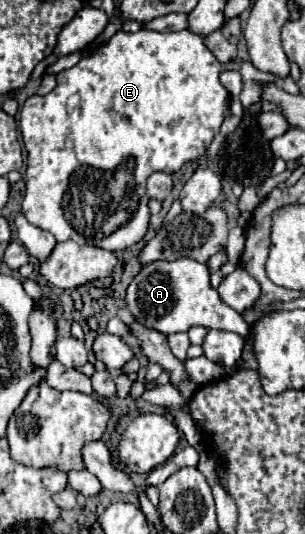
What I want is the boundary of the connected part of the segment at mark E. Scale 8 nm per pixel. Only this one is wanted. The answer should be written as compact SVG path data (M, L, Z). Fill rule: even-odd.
M141 29L137 33L125 33L125 31L119 31L115 33L105 45L101 45L97 51L93 51L91 55L83 57L75 67L67 69L67 71L61 71L57 73L57 87L45 95L45 97L39 97L39 95L33 95L25 101L23 109L21 109L21 117L19 117L19 127L21 127L21 135L23 135L23 141L25 141L25 149L27 149L27 175L25 175L25 183L27 183L27 193L25 193L25 199L23 199L23 215L25 219L39 227L39 229L45 229L49 233L55 235L55 239L61 243L61 241L75 241L75 243L91 243L95 247L103 247L103 249L109 249L109 251L123 251L131 245L135 245L137 241L143 239L143 235L147 233L147 225L149 225L149 199L145 195L145 181L147 177L153 173L153 171L163 171L163 173L175 173L179 171L187 161L195 161L199 159L205 149L209 147L209 143L213 141L213 137L217 135L223 119L225 119L225 109L231 101L231 95L229 91L221 85L219 81L219 75L227 69L239 69L239 63L237 61L227 61L227 63L221 63L213 57L213 53L205 47L203 43L203 37L201 35L195 35L191 31L177 31L177 33L159 33L159 31L147 31L147 29ZM125 167L125 183L119 183L119 185L125 185L123 189L123 195L119 201L111 199L111 185L113 181L121 175ZM89 169L103 169L103 179L99 179L101 183L97 187L89 185ZM109 203L117 203L113 211L109 211L105 217L103 217L103 223L101 227L95 229L95 211L97 209L107 209Z

